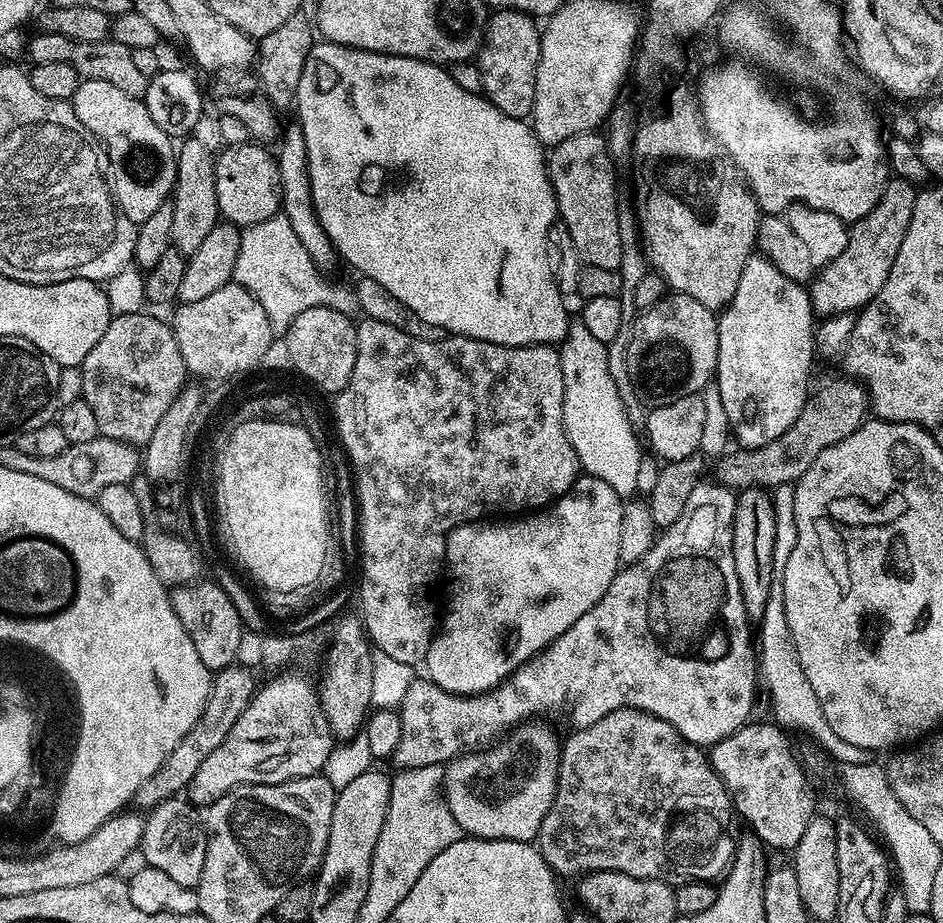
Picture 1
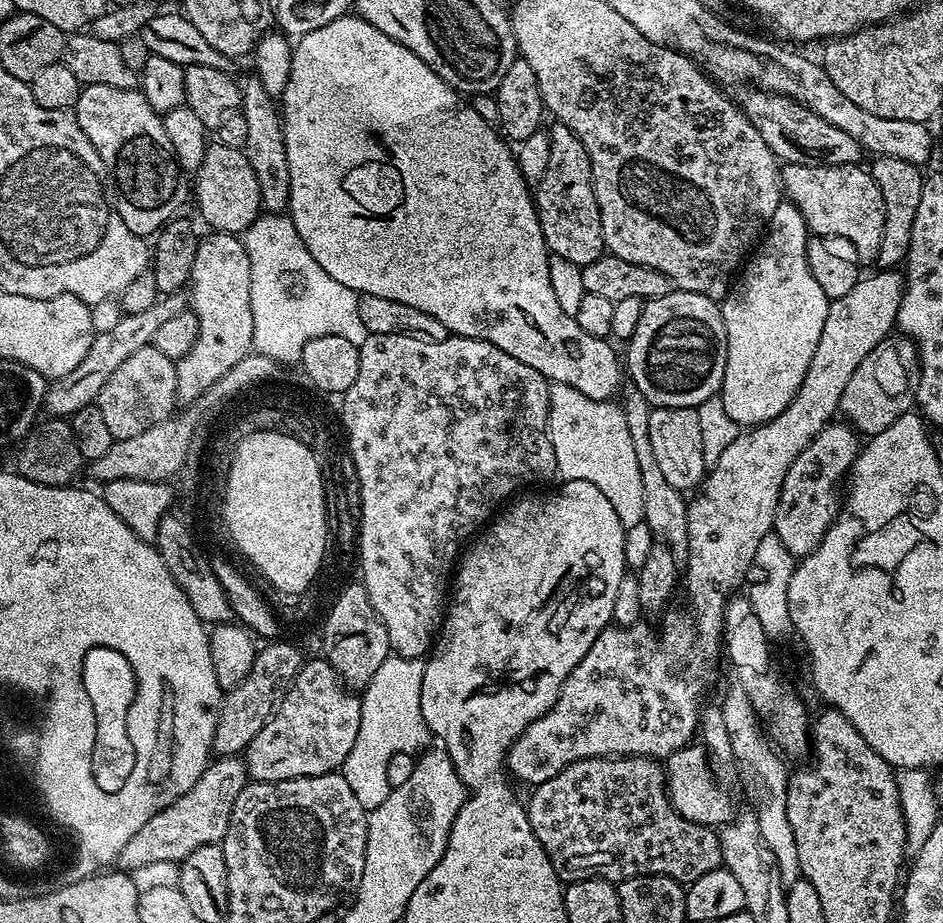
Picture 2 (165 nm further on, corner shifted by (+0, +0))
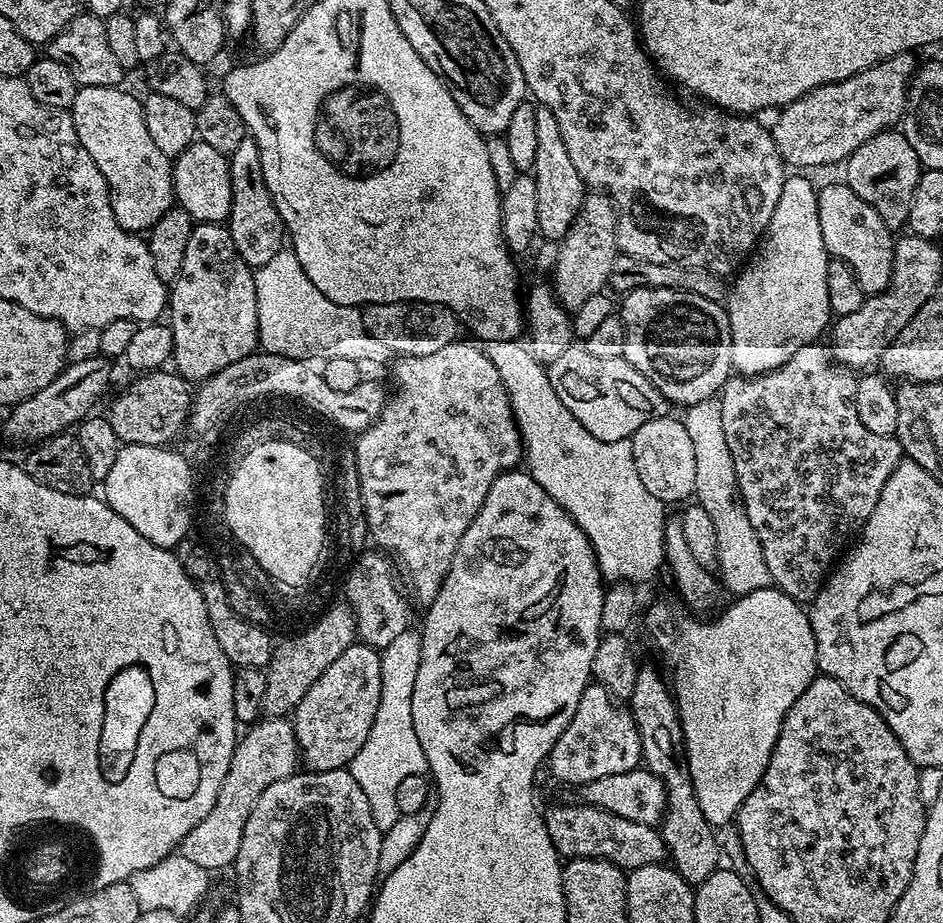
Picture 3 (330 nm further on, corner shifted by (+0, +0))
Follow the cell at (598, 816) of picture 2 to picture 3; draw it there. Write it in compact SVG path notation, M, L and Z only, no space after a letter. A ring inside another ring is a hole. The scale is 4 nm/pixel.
M583 802L576 804L556 804L549 812L543 813L546 830L550 834L550 842L554 842L556 853L568 860L578 858L598 858L609 860L621 870L631 870L638 866L662 864L666 860L666 849L661 833L650 824L635 824L626 818L618 818L618 814L610 814L601 808L595 808Z

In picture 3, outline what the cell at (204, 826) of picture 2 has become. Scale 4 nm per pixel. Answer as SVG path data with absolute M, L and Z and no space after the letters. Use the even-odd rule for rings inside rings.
M261 718L245 732L248 733L237 739L230 770L226 770L226 782L222 782L222 790L218 790L214 810L210 810L210 814L206 814L206 818L186 834L178 849L179 855L209 870L231 869L235 865L238 846L242 843L242 830L246 830L246 818L250 818L254 802L262 798L266 786L293 776L302 760L291 719Z

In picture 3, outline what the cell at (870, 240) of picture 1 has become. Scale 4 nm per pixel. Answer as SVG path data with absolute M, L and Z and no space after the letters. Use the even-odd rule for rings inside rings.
M889 130L874 134L874 138L866 138L858 150L849 154L842 171L843 183L848 184L862 202L870 202L870 206L878 210L878 218L882 218L888 228L899 230L907 225L922 165L918 154L914 154L914 146L906 142L903 131Z

